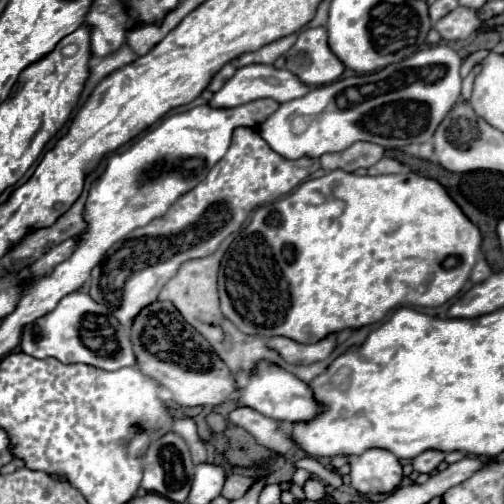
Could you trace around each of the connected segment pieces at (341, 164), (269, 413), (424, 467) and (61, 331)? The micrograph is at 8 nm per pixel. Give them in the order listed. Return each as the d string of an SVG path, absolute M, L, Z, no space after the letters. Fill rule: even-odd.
M354 143L342 153L322 155L320 157L320 165L322 165L324 171L342 169L342 171L352 173L352 171L356 171L360 167L368 169L368 167L376 165L382 157L384 157L384 149L382 147L378 147L374 143Z
M260 363L254 375L248 379L248 383L242 389L238 389L238 405L256 409L266 417L284 423L308 423L314 417L318 417L324 409L324 405L314 397L312 389L304 381L280 367L268 367L268 363Z
M428 449L428 451L420 453L412 461L412 465L414 465L414 471L418 471L418 473L432 473L432 471L436 471L438 463L442 463L442 461L444 461L444 453L442 451Z
M84 291L66 295L54 311L26 325L20 349L36 359L54 357L66 365L86 363L104 371L136 367L136 355L126 329L118 323L118 319L114 319L114 315L110 315L110 311L106 311L106 307L94 303L94 299L90 299Z

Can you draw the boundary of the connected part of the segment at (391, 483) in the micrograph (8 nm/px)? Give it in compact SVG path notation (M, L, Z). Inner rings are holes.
M368 449L350 465L350 485L358 493L388 495L402 481L402 465L386 449Z

